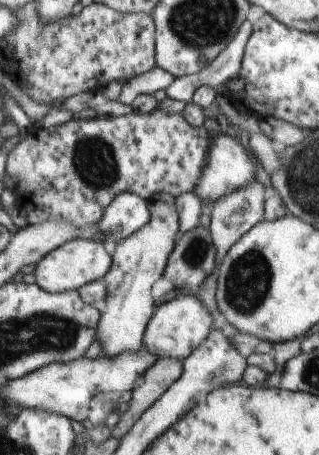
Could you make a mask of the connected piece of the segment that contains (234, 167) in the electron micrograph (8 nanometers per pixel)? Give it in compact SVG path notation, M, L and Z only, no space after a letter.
M219 133L212 142L211 150L208 152L208 164L204 166L194 193L201 200L215 204L224 196L232 195L255 182L257 166L259 166L259 158L253 150L245 148L239 139L229 136L229 134Z

